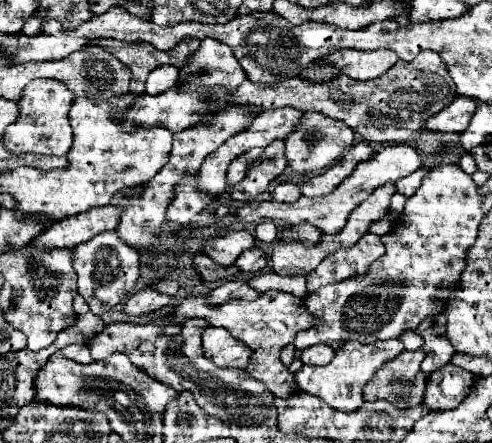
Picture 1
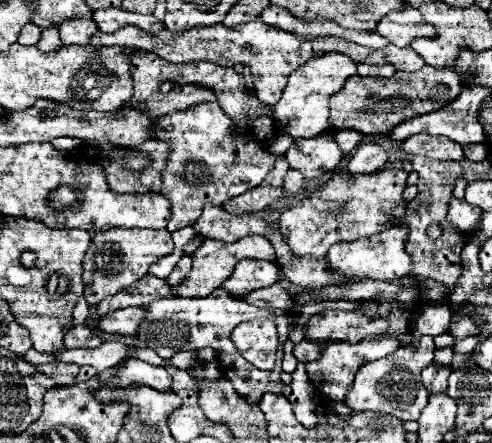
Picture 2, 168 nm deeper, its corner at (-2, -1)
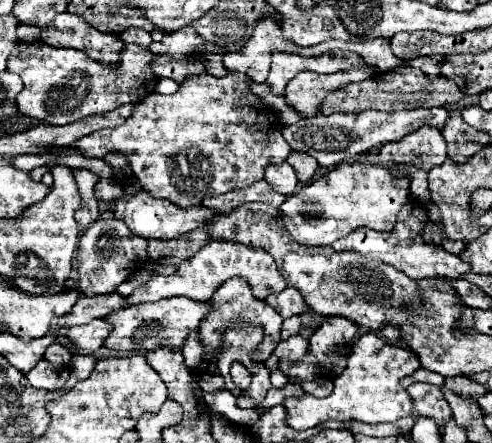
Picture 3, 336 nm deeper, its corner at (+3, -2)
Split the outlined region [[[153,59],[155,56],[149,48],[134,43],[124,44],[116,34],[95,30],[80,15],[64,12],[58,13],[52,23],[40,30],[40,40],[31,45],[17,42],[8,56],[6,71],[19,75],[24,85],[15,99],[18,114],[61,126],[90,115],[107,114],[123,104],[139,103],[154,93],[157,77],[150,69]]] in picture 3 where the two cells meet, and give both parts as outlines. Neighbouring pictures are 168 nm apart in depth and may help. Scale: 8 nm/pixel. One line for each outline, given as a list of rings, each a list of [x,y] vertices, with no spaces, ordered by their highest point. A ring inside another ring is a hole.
[[[68,12],[58,13],[52,23],[40,30],[40,42],[83,51],[88,58],[106,66],[118,64],[119,52],[125,48],[116,34],[95,30],[80,15]]]
[[[40,40],[31,45],[17,42],[8,56],[6,71],[19,75],[24,85],[15,99],[18,114],[61,126],[90,115],[107,114],[123,104],[143,101],[155,92],[157,77],[150,69],[155,56],[149,48],[134,43],[125,44],[119,56],[118,64],[106,66],[88,58],[83,51],[47,46]]]

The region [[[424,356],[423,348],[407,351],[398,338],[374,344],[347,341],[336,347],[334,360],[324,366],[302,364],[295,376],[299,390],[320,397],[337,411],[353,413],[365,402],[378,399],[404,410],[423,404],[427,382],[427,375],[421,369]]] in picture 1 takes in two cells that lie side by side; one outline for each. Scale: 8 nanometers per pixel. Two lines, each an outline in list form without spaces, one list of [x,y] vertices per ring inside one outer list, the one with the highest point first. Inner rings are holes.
[[[387,339],[375,341],[374,344],[363,344],[359,341],[347,341],[340,343],[336,347],[334,360],[324,366],[302,364],[302,368],[295,373],[299,390],[320,397],[322,401],[330,405],[337,411],[353,413],[361,409],[365,403],[363,399],[363,389],[378,369],[392,361],[405,347],[402,341]]]
[[[423,348],[407,351],[388,361],[363,389],[365,402],[383,399],[398,409],[408,409],[423,404],[427,375],[422,372]]]

